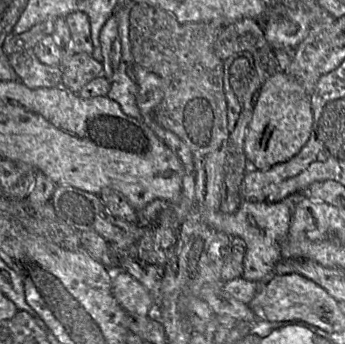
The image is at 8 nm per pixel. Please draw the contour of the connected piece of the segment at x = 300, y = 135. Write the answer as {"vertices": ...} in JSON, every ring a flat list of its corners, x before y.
{"vertices":[[285,71,266,78,258,93,253,115,247,127,244,152,248,164,269,169,294,157,307,143,313,128,310,94]]}

